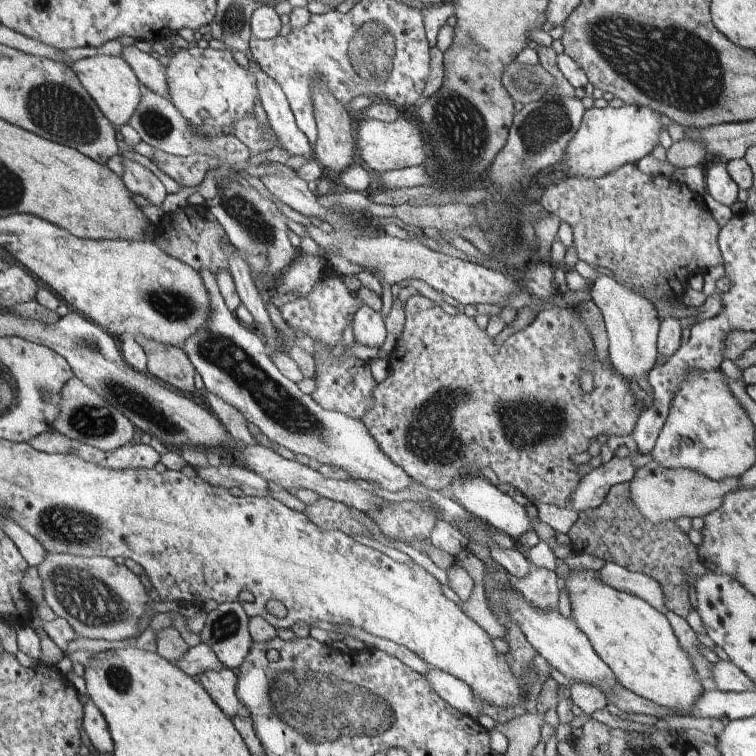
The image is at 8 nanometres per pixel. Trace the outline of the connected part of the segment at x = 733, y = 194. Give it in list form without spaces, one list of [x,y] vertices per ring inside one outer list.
[[[715,161],[706,172],[706,188],[712,198],[727,206],[738,206],[739,187],[730,177],[727,162]]]

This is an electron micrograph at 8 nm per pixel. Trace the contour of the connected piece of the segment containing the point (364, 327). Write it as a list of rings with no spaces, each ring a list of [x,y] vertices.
[[[361,306],[354,315],[352,326],[354,337],[360,345],[376,346],[380,349],[387,338],[385,320],[370,306]]]

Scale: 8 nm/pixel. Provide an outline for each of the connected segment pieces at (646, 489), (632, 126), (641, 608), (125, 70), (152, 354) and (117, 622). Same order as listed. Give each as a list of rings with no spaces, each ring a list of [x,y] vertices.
[[[653,461],[636,470],[629,484],[629,500],[641,516],[652,523],[677,520],[682,517],[704,518],[718,510],[724,498],[740,488],[740,479],[733,477],[714,481],[691,469],[662,469]]]
[[[623,105],[621,108],[593,108],[587,110],[582,125],[572,141],[566,144],[566,159],[560,165],[547,168],[547,172],[558,171],[584,177],[602,177],[616,171],[627,163],[637,163],[651,154],[660,143],[660,132],[665,130],[662,114],[641,105]]]
[[[584,570],[570,571],[568,578],[561,581],[568,590],[572,605],[571,618],[581,632],[586,634],[596,655],[612,670],[616,681],[633,694],[654,702],[674,713],[690,713],[706,691],[698,679],[692,660],[676,639],[665,614],[635,595],[624,593],[599,580],[599,572]]]
[[[102,54],[78,60],[72,63],[70,68],[79,76],[80,83],[87,88],[99,110],[107,116],[113,126],[122,127],[131,121],[143,99],[144,87],[124,58]]]
[[[140,337],[139,344],[147,357],[147,373],[170,388],[192,392],[194,366],[180,347]]]
[[[47,551],[46,560],[37,568],[43,583],[44,604],[56,613],[56,617],[66,620],[81,638],[108,641],[133,638],[135,641],[140,636],[140,617],[154,614],[146,606],[151,600],[140,578],[111,557]]]

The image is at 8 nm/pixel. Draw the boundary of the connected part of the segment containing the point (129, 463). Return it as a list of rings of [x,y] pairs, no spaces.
[[[128,444],[107,454],[104,465],[113,470],[154,469],[161,460],[161,454],[150,445]]]

